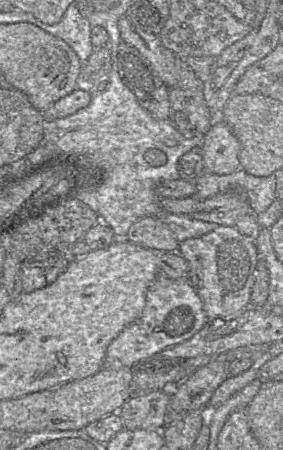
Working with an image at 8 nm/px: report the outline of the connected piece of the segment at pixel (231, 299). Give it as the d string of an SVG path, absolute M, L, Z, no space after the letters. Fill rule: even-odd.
M220 225L201 237L185 240L180 243L178 252L189 264L187 279L202 300L206 322L220 318L234 320L247 307L250 307L251 288L255 280L258 253L255 243L241 235L234 226Z

